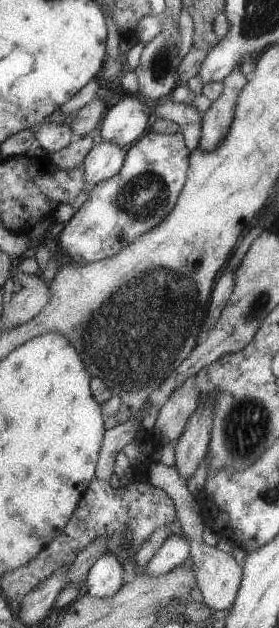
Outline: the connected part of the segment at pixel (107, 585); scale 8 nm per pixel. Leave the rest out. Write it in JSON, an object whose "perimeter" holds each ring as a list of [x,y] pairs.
{"perimeter":[[[107,553],[93,565],[87,575],[86,592],[101,598],[112,597],[123,588],[125,575],[123,562],[113,553]]]}

